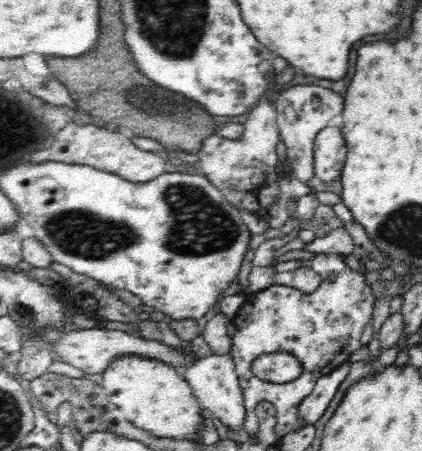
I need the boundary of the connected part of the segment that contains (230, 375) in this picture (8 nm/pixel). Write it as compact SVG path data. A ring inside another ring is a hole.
M216 354L197 357L193 364L187 367L181 375L192 387L192 392L202 408L212 412L213 418L221 428L239 430L243 428L245 419L245 406L243 403L242 387L239 375L235 370L232 354Z

